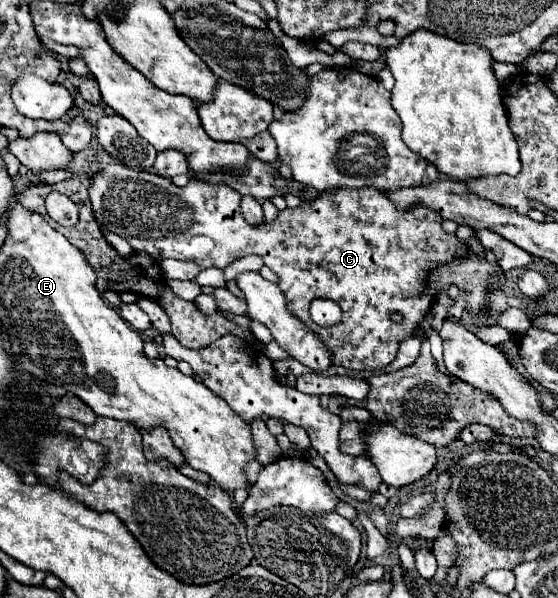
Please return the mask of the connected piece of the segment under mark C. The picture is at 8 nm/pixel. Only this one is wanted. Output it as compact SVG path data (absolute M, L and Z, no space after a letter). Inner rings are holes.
M109 164L105 166L103 170L95 172L91 176L91 184L89 184L89 198L91 198L91 206L93 206L93 216L95 216L95 222L99 224L101 230L107 230L107 232L113 232L113 234L119 234L121 238L127 238L127 242L131 242L131 246L135 248L135 252L143 252L155 260L159 258L175 258L175 260L191 260L195 264L199 264L201 268L225 268L229 266L233 260L237 258L243 258L243 256L249 256L249 254L259 254L263 256L265 260L265 266L269 266L277 278L279 278L279 288L283 290L285 294L285 304L287 304L287 310L291 314L295 314L311 332L315 332L323 344L329 348L331 352L331 360L333 364L337 366L343 366L343 368L351 368L351 370L379 370L383 366L387 366L395 354L397 354L397 348L399 344L409 338L415 330L415 326L421 322L421 318L429 312L435 296L443 290L447 290L451 284L457 284L457 288L461 290L467 290L469 292L469 298L467 298L467 308L473 312L473 314L479 314L485 306L485 294L489 290L489 286L497 280L497 276L501 274L501 268L499 266L493 266L489 264L485 258L477 258L469 246L461 244L455 234L447 234L443 228L441 228L441 216L433 210L433 208L427 208L427 206L421 206L421 204L415 204L411 208L405 208L401 210L399 206L395 206L395 202L389 200L387 192L379 190L379 188L341 188L341 190L327 190L327 192L321 192L315 200L311 202L301 202L301 206L297 208L285 208L279 212L277 220L273 224L263 224L263 226L251 226L243 220L241 216L241 206L239 206L239 200L241 200L241 194L235 192L233 188L229 188L227 184L207 184L203 180L189 180L187 186L179 188L175 186L169 178L163 178L163 176L157 176L153 172L145 172L145 170L133 170L133 168L127 168L123 164ZM313 298L329 298L329 300L335 300L341 310L343 310L343 320L331 328L321 328L317 326L311 318L309 318L309 304ZM393 314L403 314L403 324L395 324L391 320Z

